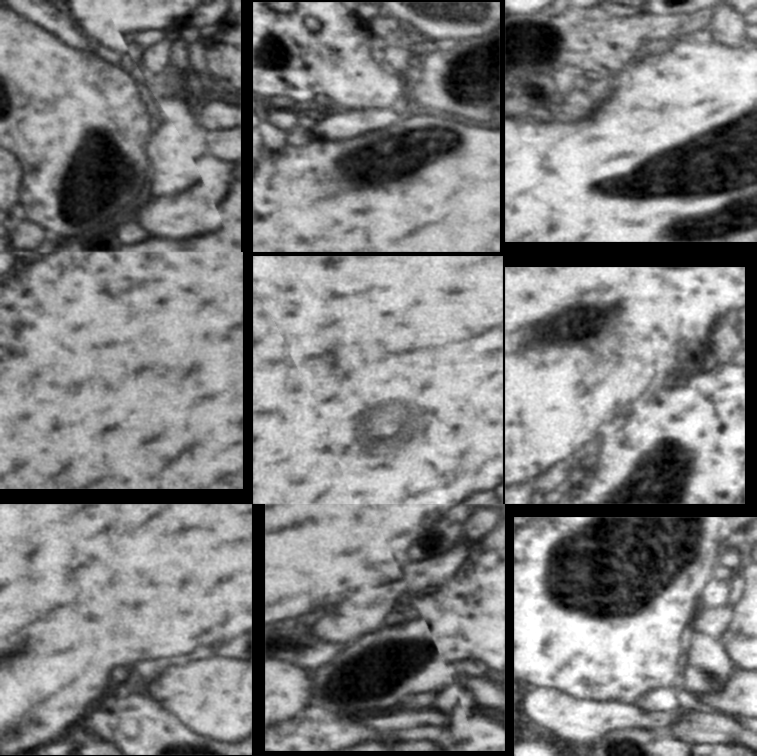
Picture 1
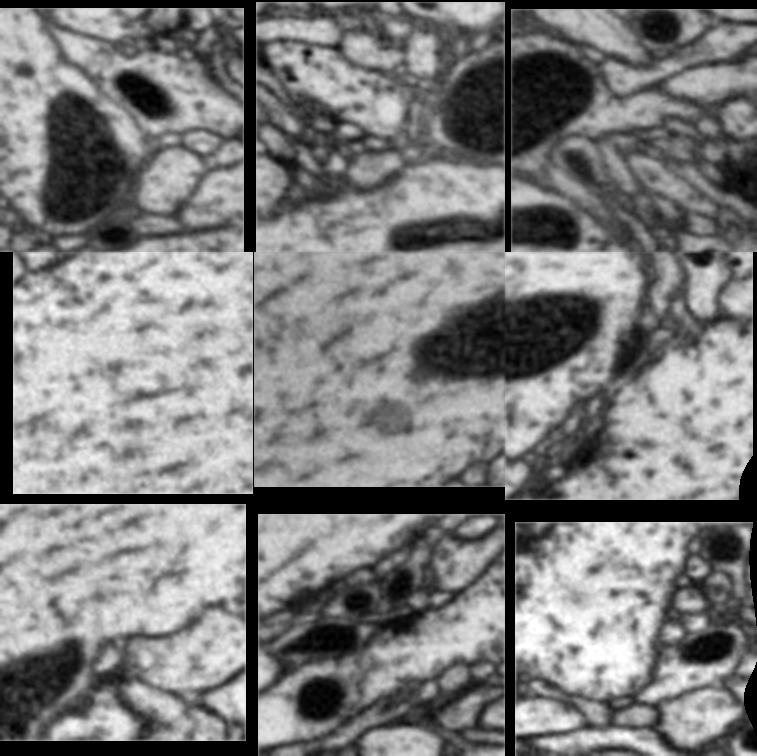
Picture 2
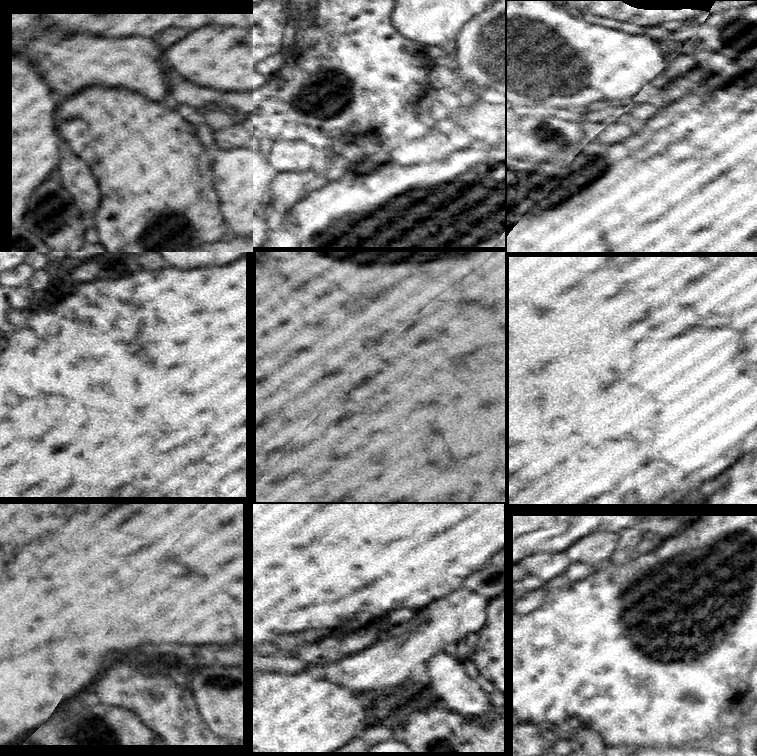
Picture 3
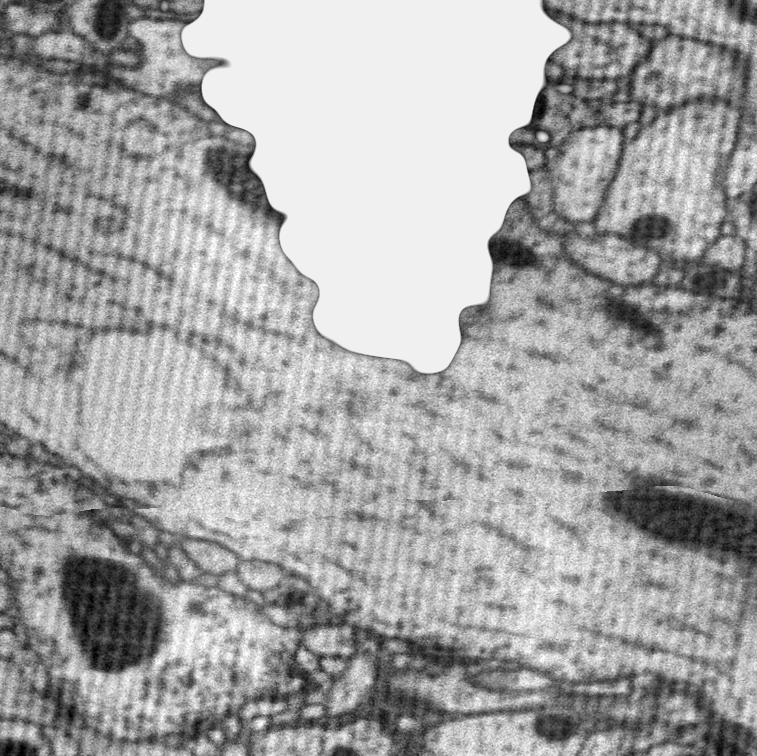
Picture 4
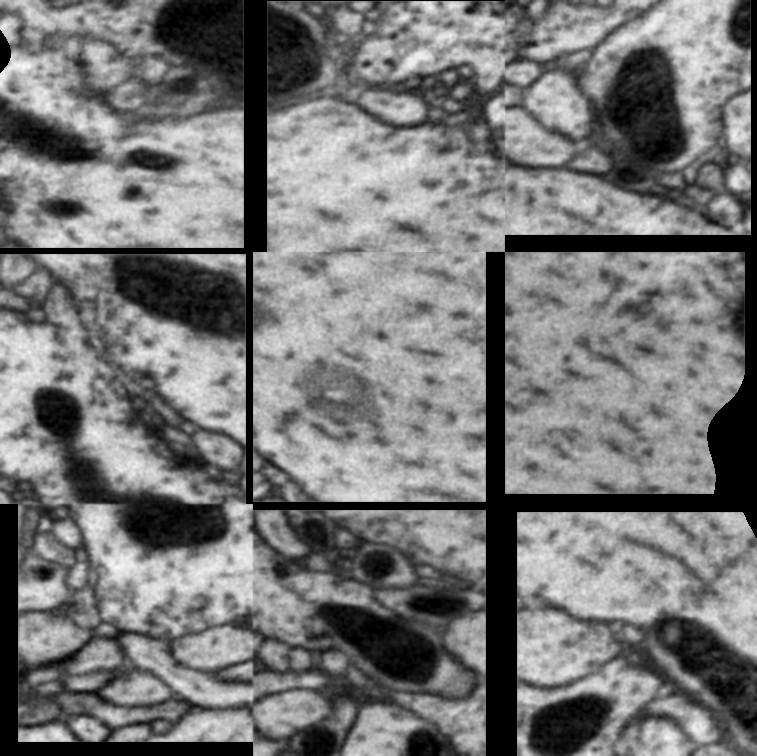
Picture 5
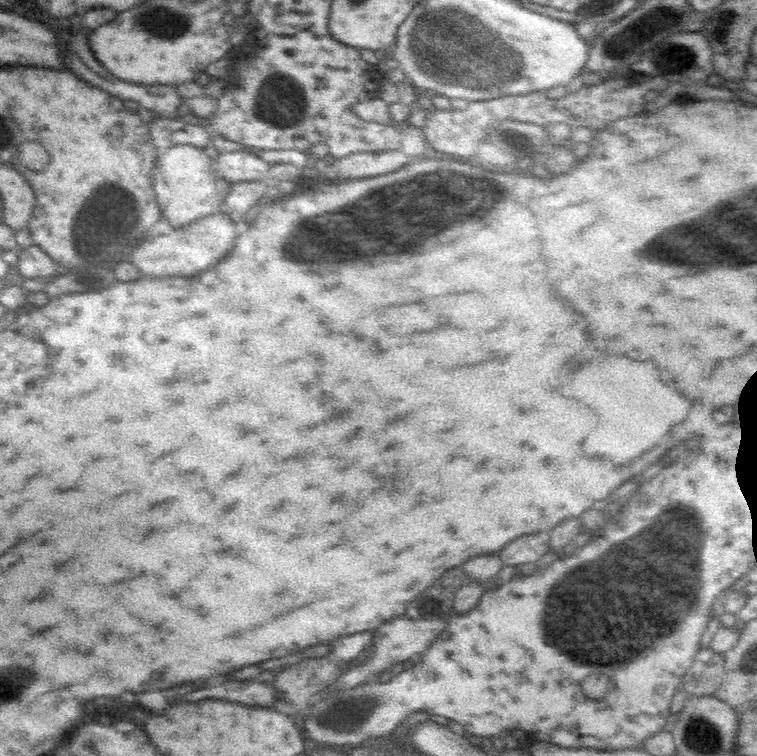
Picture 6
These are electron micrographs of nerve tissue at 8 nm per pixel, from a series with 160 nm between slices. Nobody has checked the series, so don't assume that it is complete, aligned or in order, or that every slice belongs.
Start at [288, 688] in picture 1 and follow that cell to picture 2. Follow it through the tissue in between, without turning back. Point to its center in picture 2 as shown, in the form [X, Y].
[207, 655]

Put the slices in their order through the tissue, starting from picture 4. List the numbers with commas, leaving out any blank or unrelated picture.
4, 3, 6, 1, 5, 2

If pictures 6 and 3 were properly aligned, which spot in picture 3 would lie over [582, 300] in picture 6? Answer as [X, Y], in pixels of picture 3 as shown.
[648, 288]

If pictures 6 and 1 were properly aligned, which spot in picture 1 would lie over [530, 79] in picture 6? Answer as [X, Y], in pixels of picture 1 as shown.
[526, 10]

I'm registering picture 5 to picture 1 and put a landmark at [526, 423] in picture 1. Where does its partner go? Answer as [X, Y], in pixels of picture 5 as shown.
[194, 378]

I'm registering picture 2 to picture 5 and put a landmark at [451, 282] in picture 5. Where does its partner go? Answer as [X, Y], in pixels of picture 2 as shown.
[277, 307]

